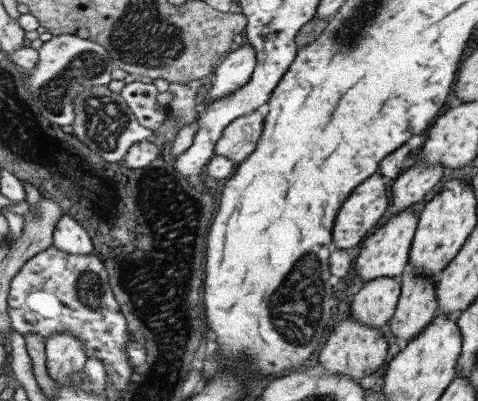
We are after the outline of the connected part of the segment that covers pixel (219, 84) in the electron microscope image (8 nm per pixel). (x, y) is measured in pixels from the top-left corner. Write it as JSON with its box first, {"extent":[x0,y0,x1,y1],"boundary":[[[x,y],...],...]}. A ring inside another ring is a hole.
{"extent":[199,42,255,110],"boundary":[[[248,42],[230,52],[222,62],[217,63],[214,70],[214,80],[212,80],[208,94],[202,100],[199,110],[204,109],[208,103],[216,101],[216,98],[232,94],[244,86],[248,82],[255,64],[254,51]]]}

